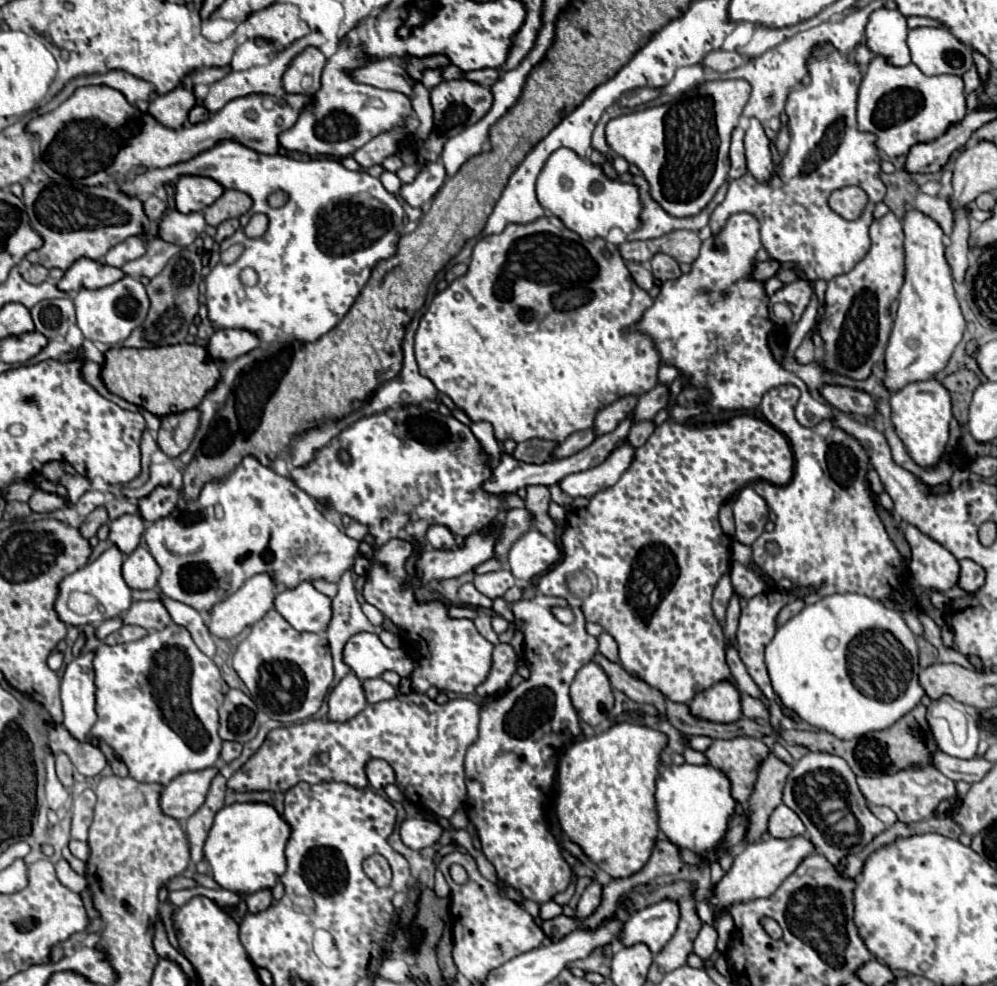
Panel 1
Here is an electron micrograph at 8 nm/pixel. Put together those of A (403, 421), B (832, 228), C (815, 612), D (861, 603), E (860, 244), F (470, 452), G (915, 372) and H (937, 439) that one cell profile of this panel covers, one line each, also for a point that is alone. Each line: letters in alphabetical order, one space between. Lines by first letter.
A F
B E
C D
G
H

